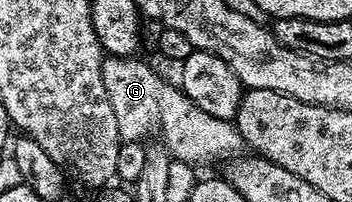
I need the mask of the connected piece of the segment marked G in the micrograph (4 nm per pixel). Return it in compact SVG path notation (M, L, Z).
M106 56L102 63L102 84L113 107L120 138L126 141L140 142L145 137L159 131L160 140L176 162L201 167L207 163L232 160L244 150L245 144L239 130L228 119L219 119L205 113L175 84L165 81L149 64L136 56Z

